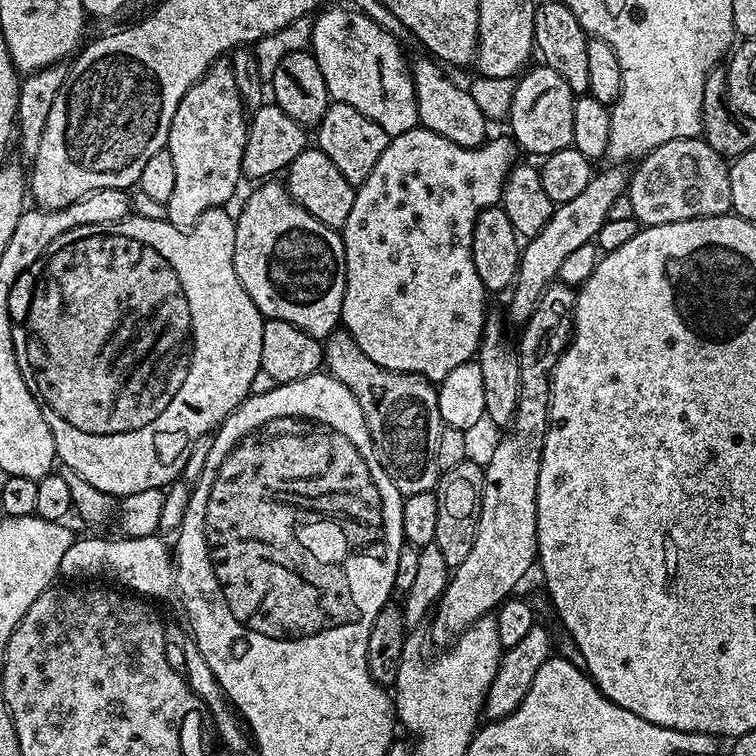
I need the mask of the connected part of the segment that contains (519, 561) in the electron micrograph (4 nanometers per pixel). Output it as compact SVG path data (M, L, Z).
M554 282L542 294L534 314L530 314L527 323L522 326L524 332L518 344L520 366L520 389L517 396L517 410L513 415L508 436L496 444L488 464L483 465L482 510L478 518L478 534L474 534L474 547L470 555L448 577L448 585L440 602L434 610L432 620L432 640L440 646L451 646L474 622L478 622L513 595L512 592L524 580L538 560L536 550L536 495L538 494L538 470L542 462L544 439L548 433L548 407L552 405L552 372L560 361L560 355L570 343L574 327L577 289L571 284Z

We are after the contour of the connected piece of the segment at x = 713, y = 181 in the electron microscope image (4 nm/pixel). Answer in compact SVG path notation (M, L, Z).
M691 136L685 140L671 140L647 153L631 173L627 196L630 198L632 215L641 225L686 222L694 218L726 216L733 211L730 194L729 161L719 156L702 138Z

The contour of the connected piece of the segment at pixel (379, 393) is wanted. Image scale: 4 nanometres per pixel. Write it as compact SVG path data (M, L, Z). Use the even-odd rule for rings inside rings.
M343 330L330 333L323 345L323 367L329 376L342 382L342 386L354 394L358 406L362 406L382 470L386 470L401 497L433 491L442 475L438 466L442 421L433 381L415 376L413 372L386 370L378 366L378 362L370 362L370 358L362 354L362 346Z

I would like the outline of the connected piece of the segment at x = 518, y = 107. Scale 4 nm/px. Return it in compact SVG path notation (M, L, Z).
M543 66L531 68L515 81L506 124L512 127L510 135L521 153L529 152L532 156L543 158L572 147L577 93L572 92L568 83L559 74L554 74L554 70Z

